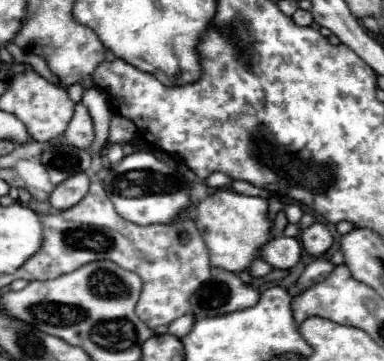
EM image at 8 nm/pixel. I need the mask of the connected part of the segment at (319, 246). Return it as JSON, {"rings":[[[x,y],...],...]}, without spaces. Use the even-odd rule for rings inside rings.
{"rings":[[[311,224],[301,230],[301,244],[311,256],[323,256],[333,246],[333,234],[325,224]]]}

